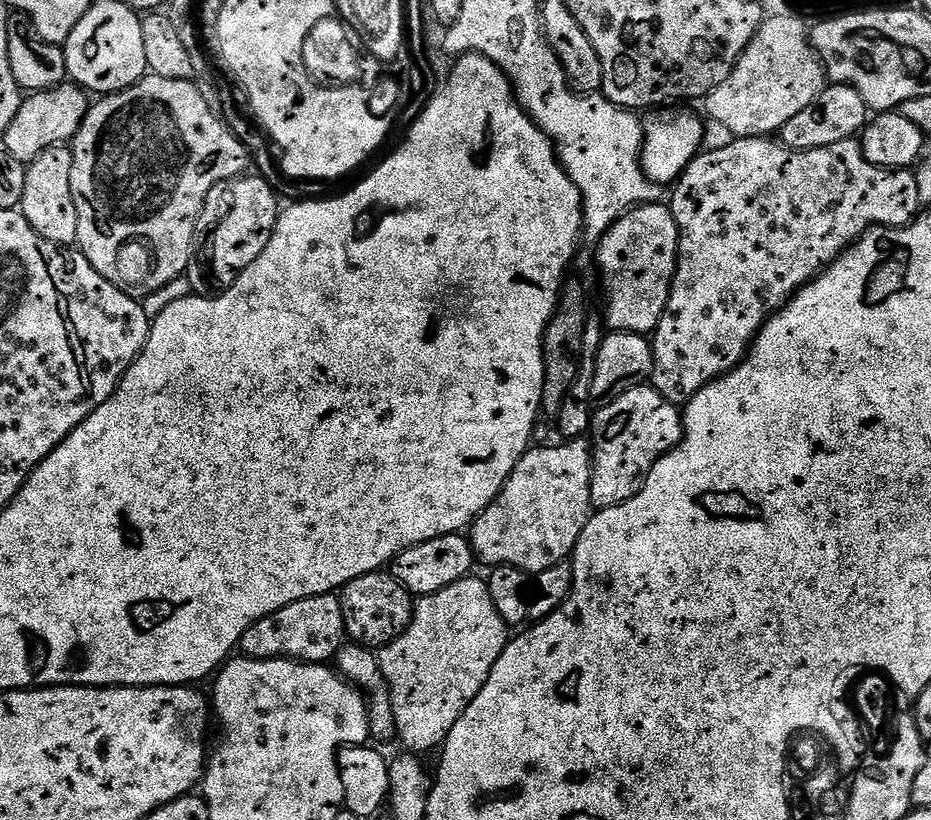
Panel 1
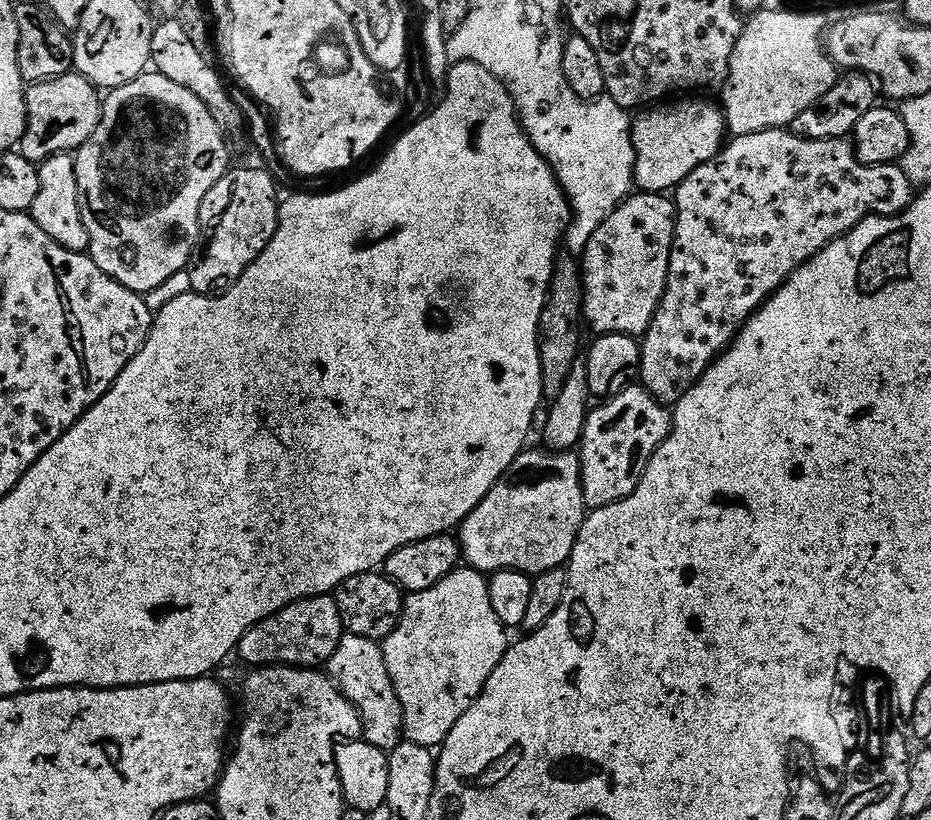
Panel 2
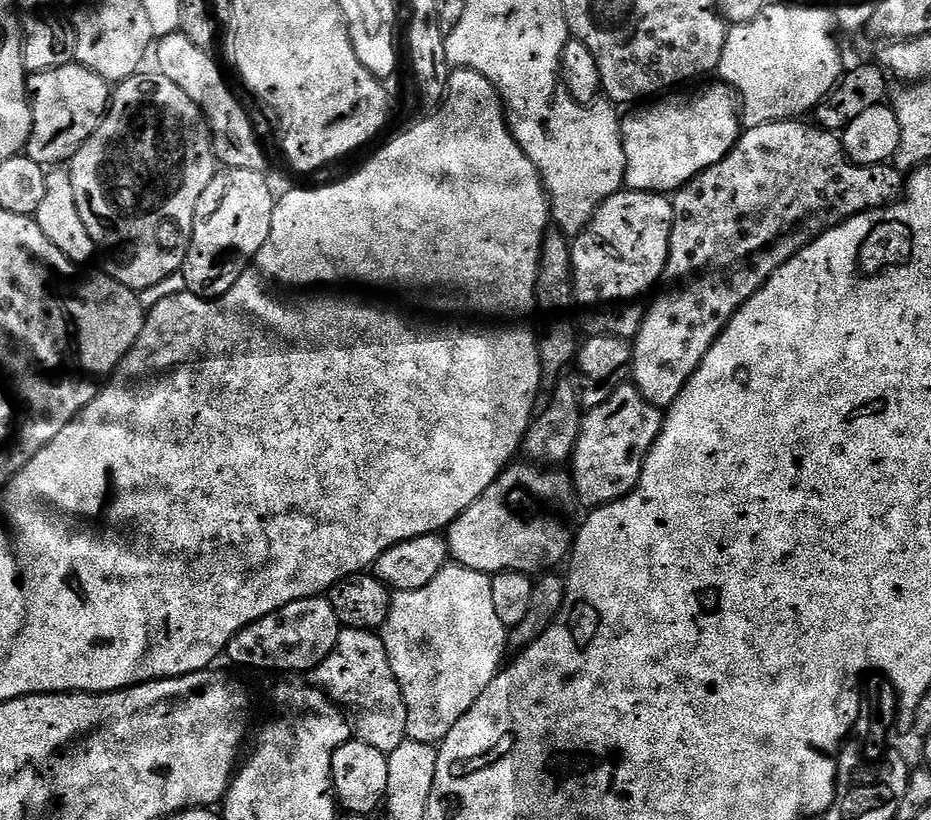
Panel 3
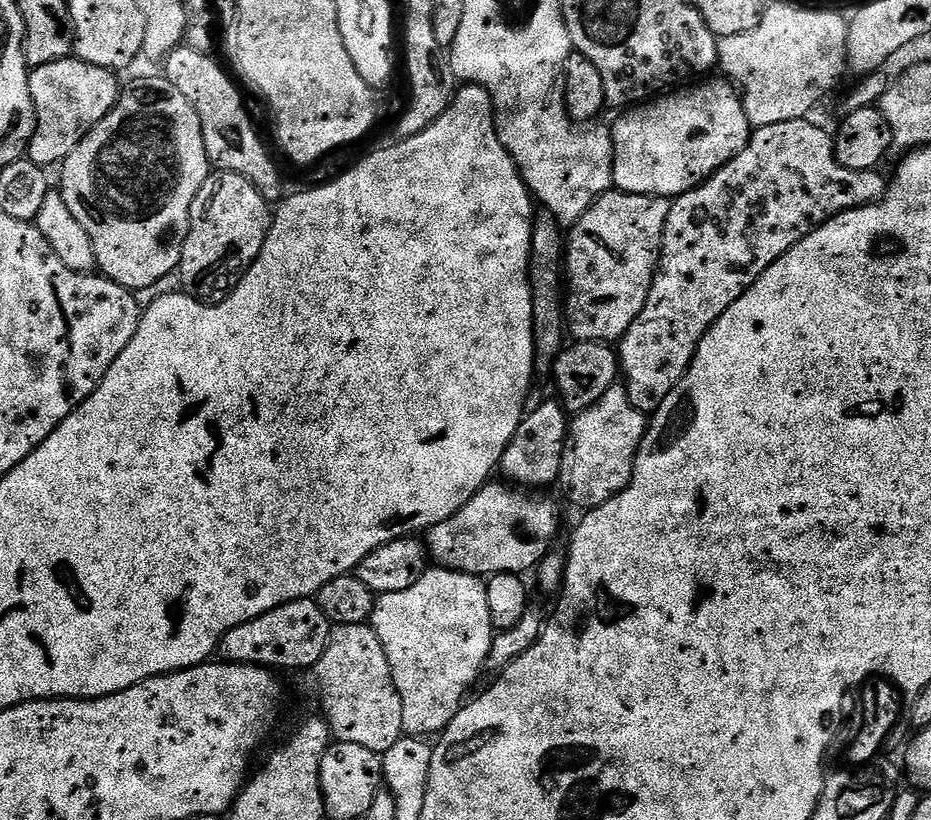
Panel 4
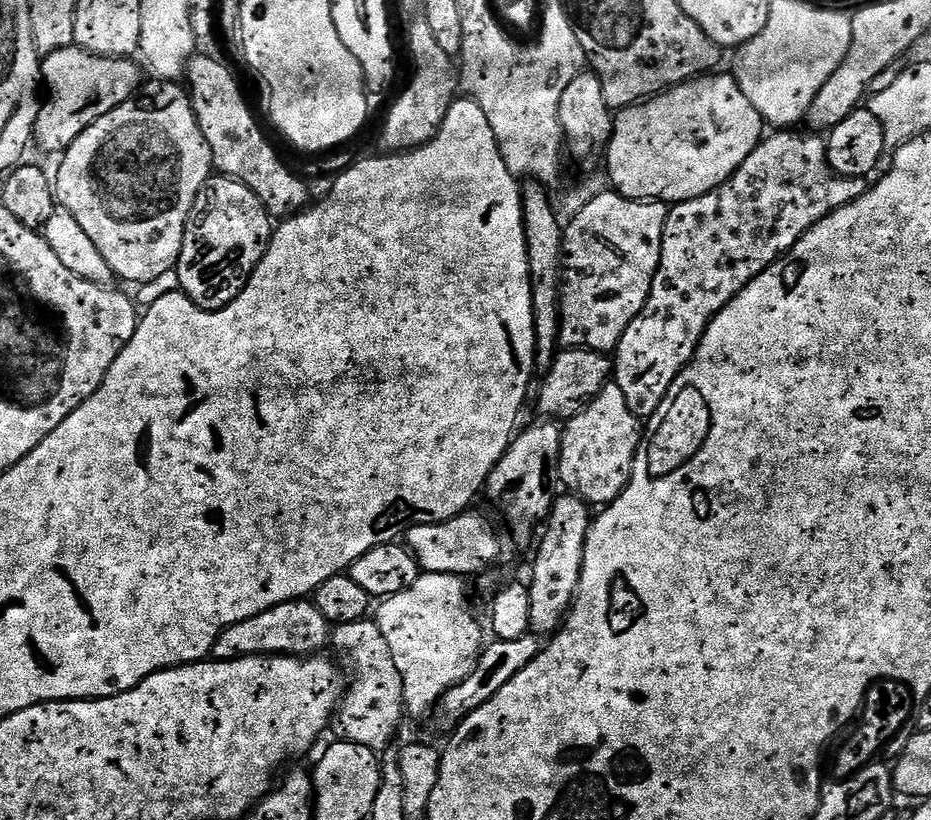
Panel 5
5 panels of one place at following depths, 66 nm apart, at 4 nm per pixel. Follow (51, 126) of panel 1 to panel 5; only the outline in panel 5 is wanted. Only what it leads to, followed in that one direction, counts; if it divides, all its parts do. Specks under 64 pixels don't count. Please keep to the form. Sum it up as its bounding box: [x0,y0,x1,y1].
[35,46,142,154]

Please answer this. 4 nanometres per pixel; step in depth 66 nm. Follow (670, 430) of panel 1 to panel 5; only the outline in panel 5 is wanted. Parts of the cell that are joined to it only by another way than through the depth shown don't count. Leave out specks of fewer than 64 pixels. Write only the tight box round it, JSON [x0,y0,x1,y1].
[559,382,642,506]

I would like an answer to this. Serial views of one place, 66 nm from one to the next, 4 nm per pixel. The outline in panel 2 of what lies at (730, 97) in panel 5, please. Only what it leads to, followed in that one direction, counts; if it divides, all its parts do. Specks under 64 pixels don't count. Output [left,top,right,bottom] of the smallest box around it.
[632,98,726,194]

